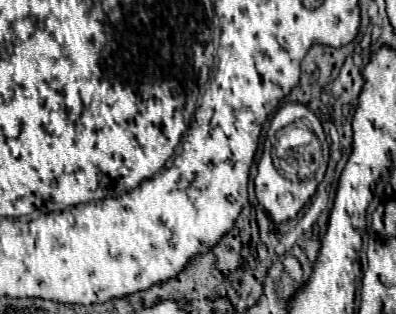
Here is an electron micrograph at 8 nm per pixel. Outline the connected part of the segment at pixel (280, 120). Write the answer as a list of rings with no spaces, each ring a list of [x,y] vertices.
[[[289,103],[289,105],[283,105],[283,107],[277,111],[277,115],[273,117],[271,129],[281,129],[281,127],[289,125],[291,121],[297,121],[297,119],[303,119],[303,117],[307,117],[307,121],[317,119],[317,117],[315,117],[305,105],[301,105],[301,103]]]

